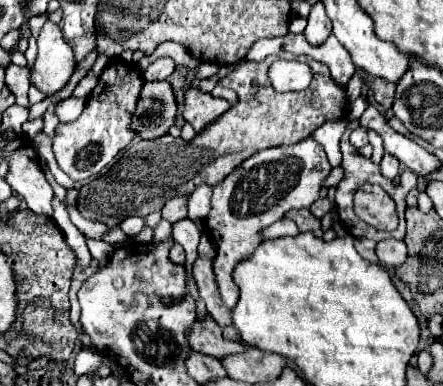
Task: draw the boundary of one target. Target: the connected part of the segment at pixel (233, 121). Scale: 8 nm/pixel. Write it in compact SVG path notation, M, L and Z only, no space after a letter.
M281 54L281 58L309 64L315 72L311 86L301 92L279 94L271 88L267 76L267 70L271 62L277 60L277 56L269 56L261 62L239 60L233 72L219 78L221 86L241 92L239 102L233 108L229 108L217 122L207 126L201 132L201 136L197 134L191 142L185 142L183 138L173 138L171 134L165 134L157 140L137 138L127 148L127 154L121 160L117 160L107 174L99 176L95 182L85 184L79 190L79 202L77 190L69 190L67 202L71 206L77 204L79 212L85 218L115 228L129 216L145 218L147 214L161 210L163 204L177 194L189 196L203 182L211 186L219 184L227 174L231 174L237 166L241 166L249 156L253 156L259 150L301 142L315 128L323 126L327 120L335 122L349 116L351 108L347 92L345 88L333 82L333 78L329 76L329 68L325 64L319 64L309 56Z

